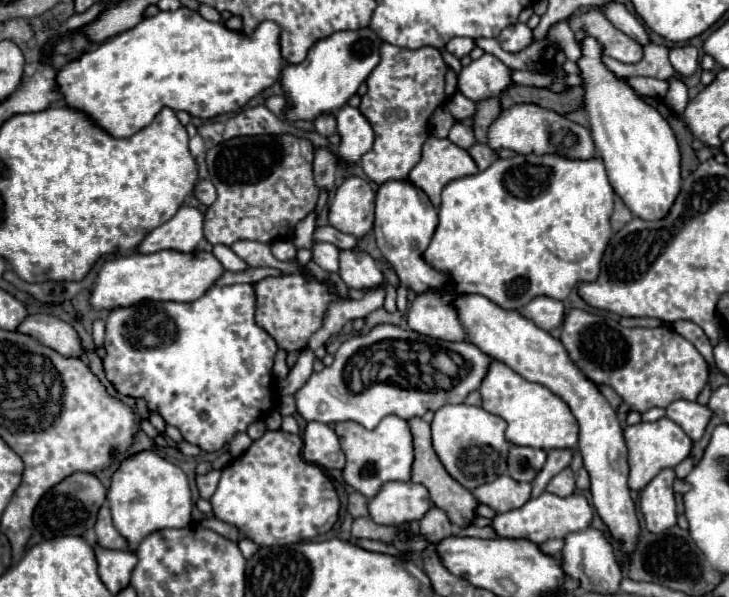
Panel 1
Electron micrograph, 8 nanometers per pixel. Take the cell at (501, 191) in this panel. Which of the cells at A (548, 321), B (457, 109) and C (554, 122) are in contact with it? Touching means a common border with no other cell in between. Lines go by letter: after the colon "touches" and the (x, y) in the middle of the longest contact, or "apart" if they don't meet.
A: touches (541, 295)
B: apart
C: touches (556, 154)

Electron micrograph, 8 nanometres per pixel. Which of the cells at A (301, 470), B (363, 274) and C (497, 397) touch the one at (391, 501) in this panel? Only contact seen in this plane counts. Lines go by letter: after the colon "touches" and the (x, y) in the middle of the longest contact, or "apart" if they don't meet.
A: apart
B: apart
C: apart

